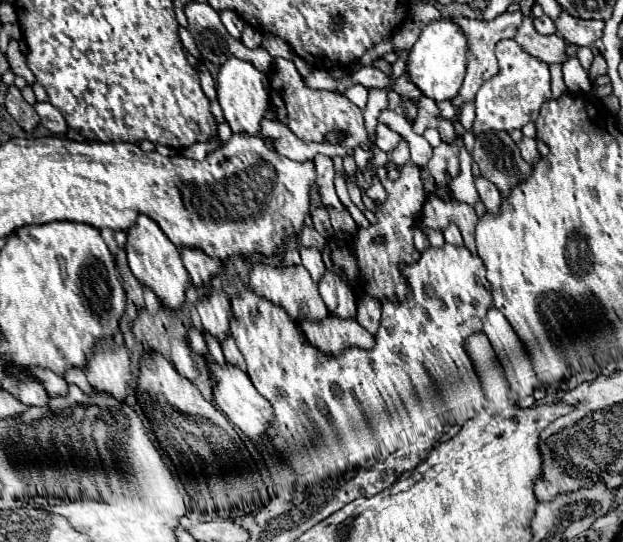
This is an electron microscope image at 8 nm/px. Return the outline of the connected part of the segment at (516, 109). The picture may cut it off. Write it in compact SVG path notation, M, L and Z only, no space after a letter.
M511 38L499 40L495 44L495 56L499 72L491 80L487 80L475 96L475 122L471 126L471 132L475 136L483 132L511 132L515 128L523 128L527 122L535 122L541 104L551 100L551 76L549 66L545 62L527 54Z

